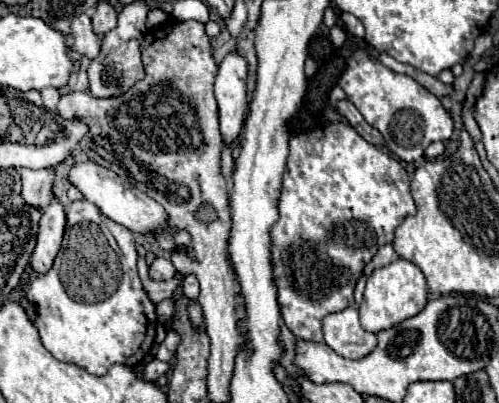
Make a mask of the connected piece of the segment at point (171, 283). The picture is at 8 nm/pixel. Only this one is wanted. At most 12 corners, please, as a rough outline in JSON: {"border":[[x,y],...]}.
{"border":[[139,258],[139,276],[149,298],[157,304],[171,298],[183,284],[181,274],[167,282],[149,276],[145,258]]}

